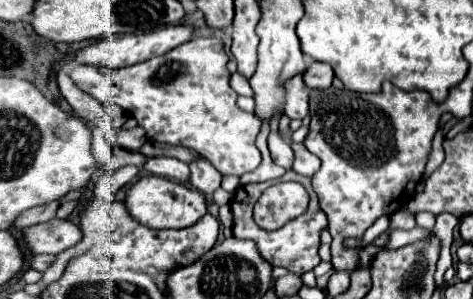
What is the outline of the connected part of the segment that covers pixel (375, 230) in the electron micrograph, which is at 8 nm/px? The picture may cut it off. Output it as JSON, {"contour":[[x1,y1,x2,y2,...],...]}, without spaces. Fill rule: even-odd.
{"contour":[[384,215,382,219,378,219,378,221,376,221,376,223,374,223,366,233,364,233,364,243,366,243,366,245,372,243,372,241,382,233,382,231,388,229,388,223,390,223,390,219,388,219,386,215]]}

